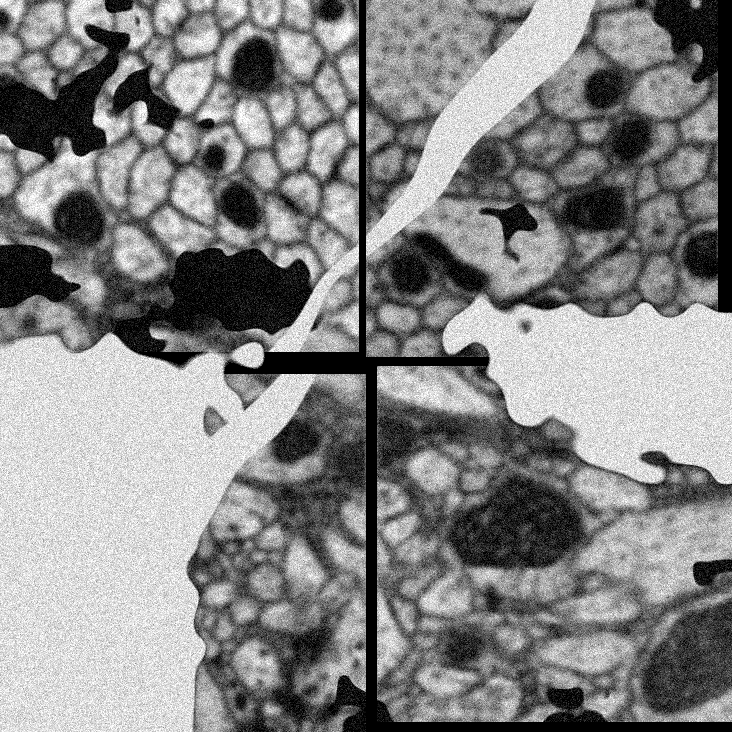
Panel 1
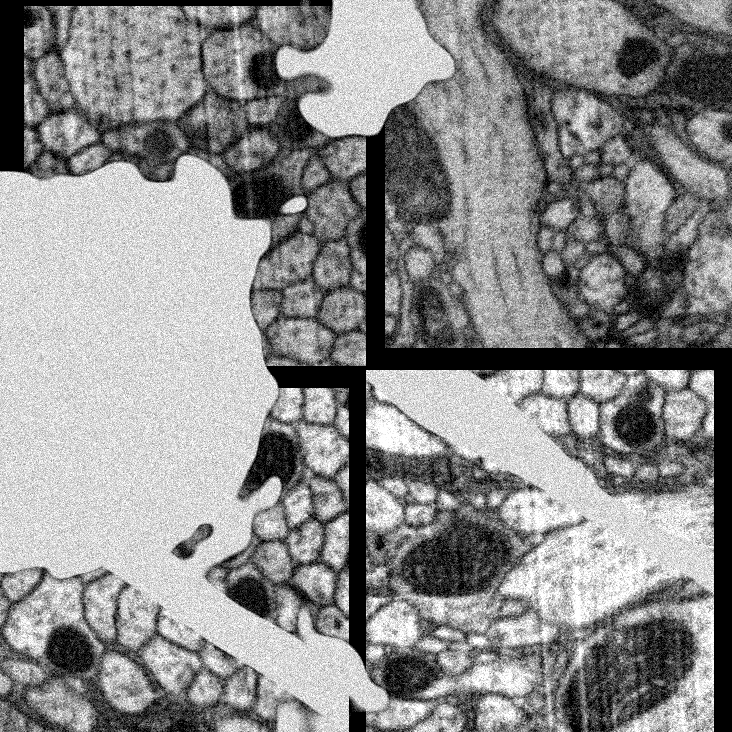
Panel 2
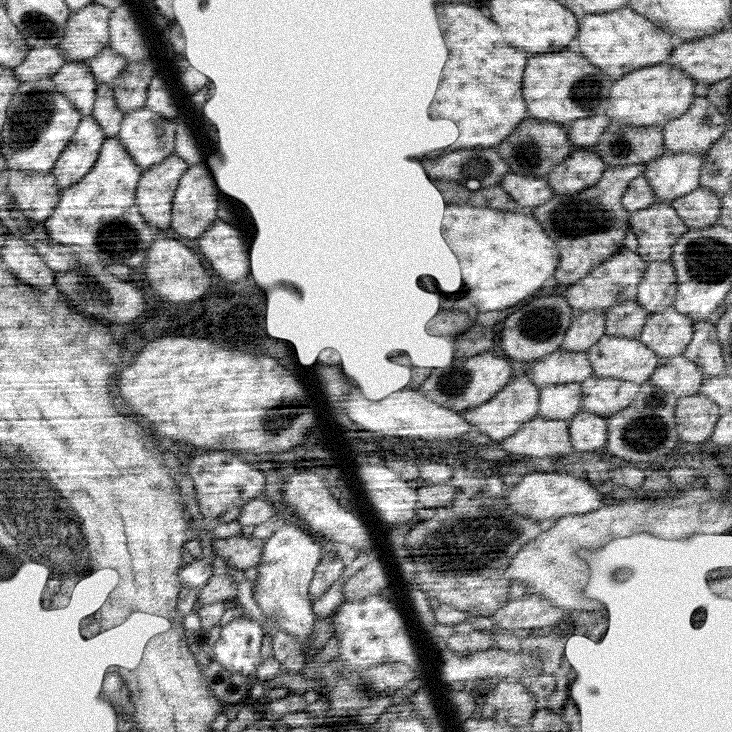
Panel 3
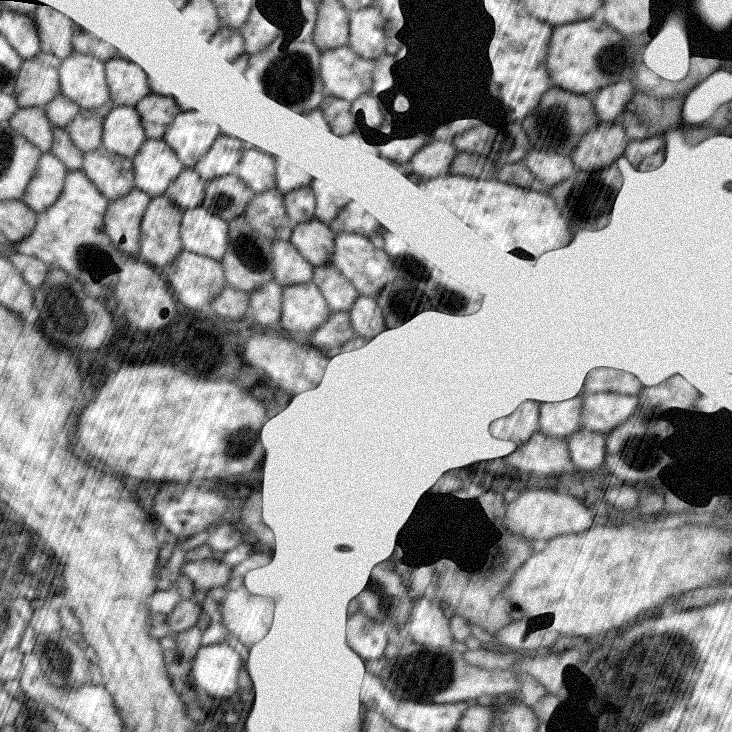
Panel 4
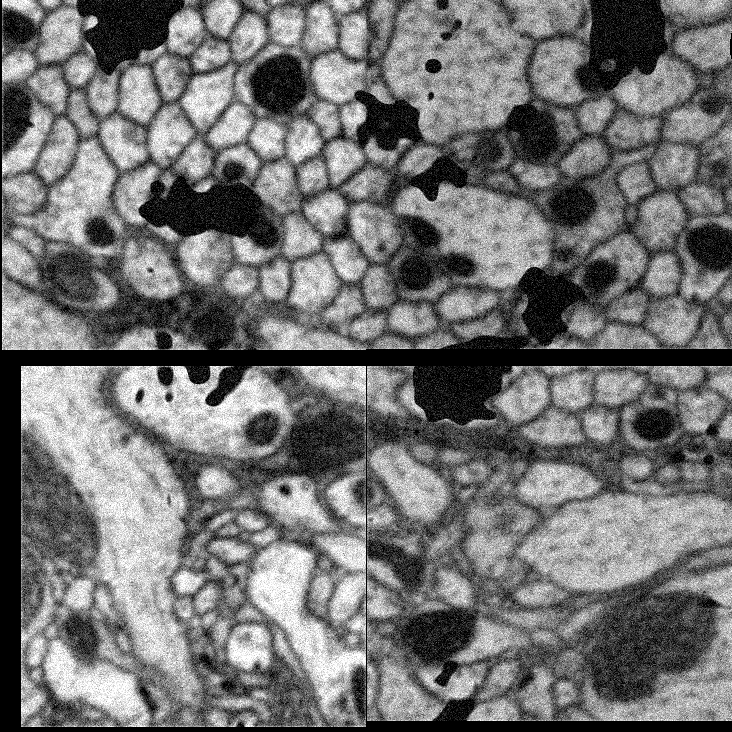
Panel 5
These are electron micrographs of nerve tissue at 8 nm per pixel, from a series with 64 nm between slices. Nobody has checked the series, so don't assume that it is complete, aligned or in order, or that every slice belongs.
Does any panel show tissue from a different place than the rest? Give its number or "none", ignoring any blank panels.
none

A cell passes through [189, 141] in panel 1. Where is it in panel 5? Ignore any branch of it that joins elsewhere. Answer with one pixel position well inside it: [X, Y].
[195, 164]

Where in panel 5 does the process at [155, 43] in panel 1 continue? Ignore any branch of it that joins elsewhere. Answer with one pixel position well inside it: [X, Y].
[171, 72]

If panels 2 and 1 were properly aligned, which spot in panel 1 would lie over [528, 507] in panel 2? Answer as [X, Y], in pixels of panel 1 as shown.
[592, 487]

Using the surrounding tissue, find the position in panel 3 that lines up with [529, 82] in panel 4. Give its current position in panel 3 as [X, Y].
[505, 112]

